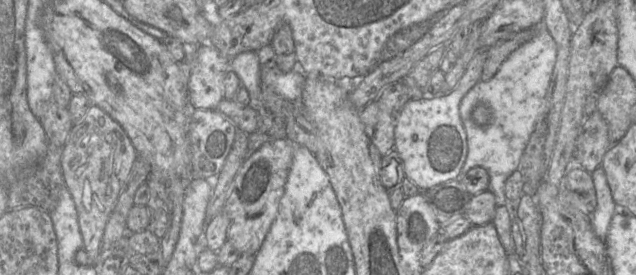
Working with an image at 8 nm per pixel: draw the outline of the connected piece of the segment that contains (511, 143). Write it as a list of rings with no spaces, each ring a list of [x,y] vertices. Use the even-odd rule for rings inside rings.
[[[544,21],[533,29],[535,32],[532,39],[512,52],[493,78],[489,81],[480,80],[471,88],[459,106],[468,145],[467,157],[460,176],[473,167],[483,167],[488,172],[488,189],[494,194],[497,206],[492,222],[507,254],[515,253],[515,245],[511,234],[511,215],[505,207],[505,182],[515,170],[518,170],[520,159],[543,110],[557,58],[557,44]],[[481,102],[489,104],[494,111],[493,123],[488,127],[478,127],[471,118],[472,110]]]

